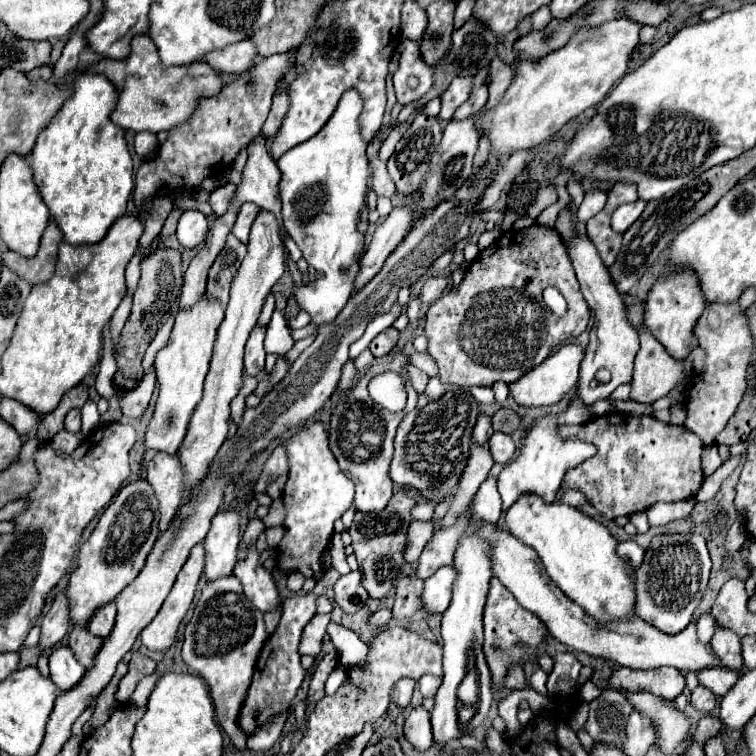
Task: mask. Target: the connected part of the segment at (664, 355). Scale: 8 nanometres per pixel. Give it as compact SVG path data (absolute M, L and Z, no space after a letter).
M641 334L641 348L635 358L631 382L631 400L651 404L669 394L683 380L683 360L675 360L651 334Z

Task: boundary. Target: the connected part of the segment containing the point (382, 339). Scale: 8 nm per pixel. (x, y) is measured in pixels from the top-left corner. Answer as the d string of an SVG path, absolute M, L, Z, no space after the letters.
M391 326L391 328L383 330L381 334L377 334L377 336L373 338L373 342L369 344L369 350L373 352L373 356L375 356L375 358L387 356L387 354L395 348L397 340L399 340L399 332Z

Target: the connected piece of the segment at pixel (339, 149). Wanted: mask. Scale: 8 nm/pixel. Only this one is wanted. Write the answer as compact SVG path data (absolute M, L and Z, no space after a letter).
M347 90L333 116L327 120L313 138L297 144L285 152L277 166L281 170L281 202L283 202L283 226L287 234L297 242L305 262L311 270L319 270L323 278L305 282L295 288L293 294L299 306L311 314L311 322L321 326L335 320L341 308L347 304L355 290L355 278L359 272L359 252L363 248L363 236L357 228L363 202L367 202L371 168L367 160L367 142L361 136L359 116L363 100L359 92Z

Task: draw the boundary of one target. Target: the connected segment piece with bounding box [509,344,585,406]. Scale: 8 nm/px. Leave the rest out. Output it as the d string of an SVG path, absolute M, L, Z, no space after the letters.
M579 344L561 346L555 354L547 356L547 360L543 360L543 364L535 366L521 380L511 384L509 386L511 396L515 398L515 402L519 406L551 406L551 404L557 404L567 392L571 392L575 388L577 376L579 376L579 364L581 364L583 356L585 356L585 348Z

